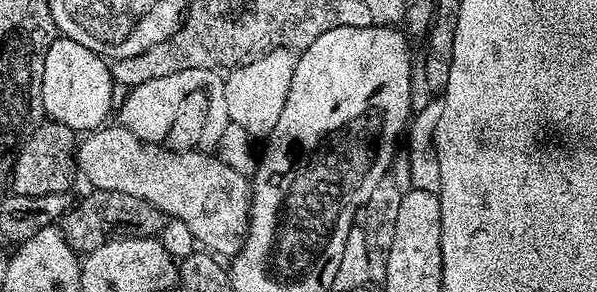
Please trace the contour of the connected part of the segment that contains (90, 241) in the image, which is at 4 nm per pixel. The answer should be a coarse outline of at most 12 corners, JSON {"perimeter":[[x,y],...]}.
{"perimeter":[[89,191],[60,223],[79,256],[161,235],[167,216],[128,192]]}

